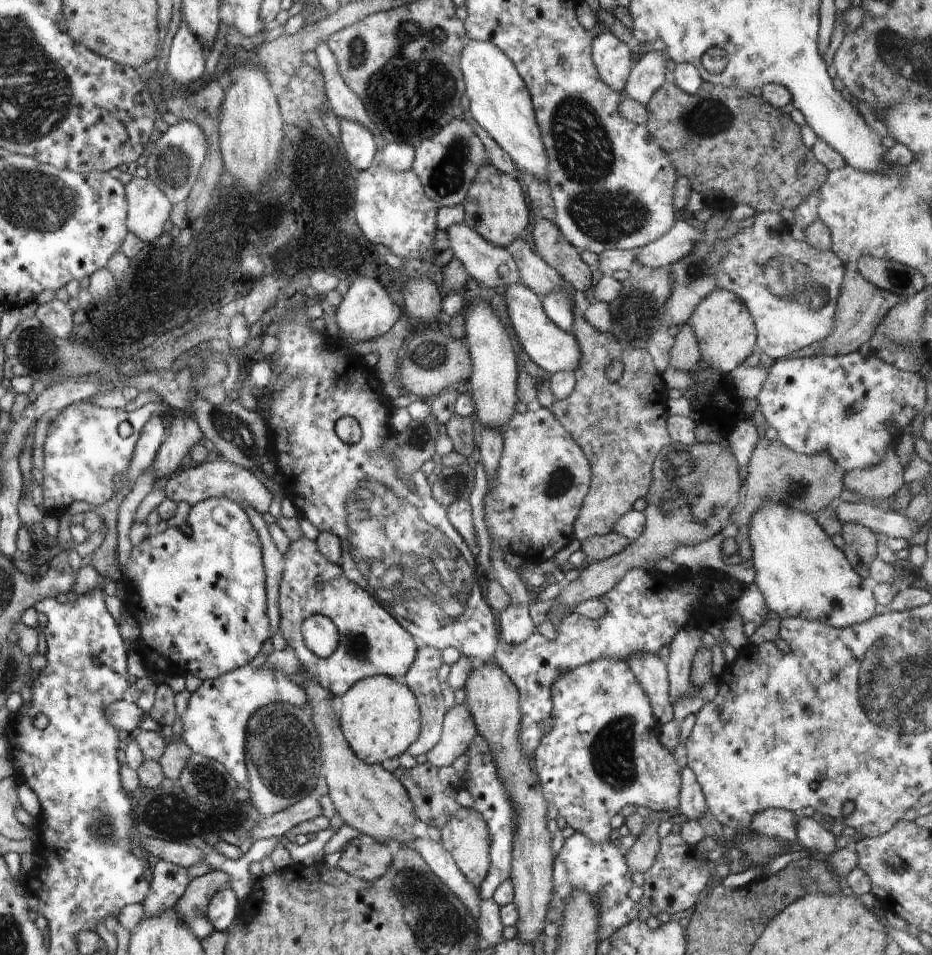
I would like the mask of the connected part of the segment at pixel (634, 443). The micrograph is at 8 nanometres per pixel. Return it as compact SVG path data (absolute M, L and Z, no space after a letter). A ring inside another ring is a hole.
M573 300L573 319L575 326L571 332L576 339L581 361L574 370L576 386L569 397L555 400L549 411L570 433L574 442L582 449L588 459L591 470L591 483L578 516L574 521L574 538L580 542L594 535L605 535L613 530L616 521L633 508L638 498L645 498L652 484L652 471L656 455L672 443L667 429L668 395L667 386L660 372L656 372L654 361L646 349L637 349L630 343L622 343L612 332L603 333L596 330L576 307ZM614 362L622 362L622 378L610 382L606 377L606 368Z

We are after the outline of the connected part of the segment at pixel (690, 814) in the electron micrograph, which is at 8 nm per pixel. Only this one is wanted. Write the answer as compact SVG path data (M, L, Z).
M688 766L681 769L680 788L678 810L681 817L704 823L706 799L694 771Z

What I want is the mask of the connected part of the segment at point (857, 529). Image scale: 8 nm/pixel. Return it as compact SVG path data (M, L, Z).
M842 523L840 536L844 539L845 547L841 550L848 559L850 566L868 581L868 569L871 562L878 558L874 532L865 526L852 523Z

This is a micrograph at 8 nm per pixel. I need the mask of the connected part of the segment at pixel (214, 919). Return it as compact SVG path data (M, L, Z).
M224 888L213 894L206 909L206 916L214 931L225 932L238 920L240 904L231 888Z

